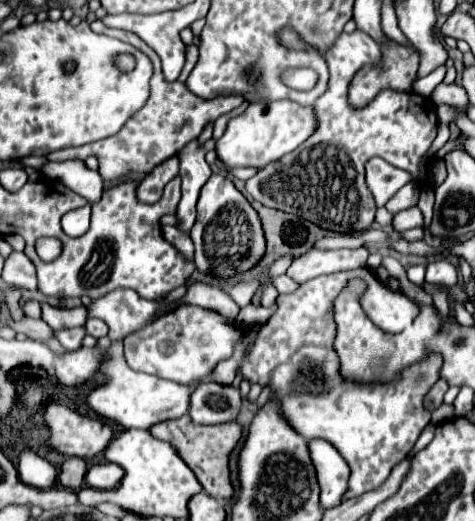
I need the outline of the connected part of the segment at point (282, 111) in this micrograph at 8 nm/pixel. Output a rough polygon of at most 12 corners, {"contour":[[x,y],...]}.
{"contour":[[250,103],[216,141],[228,167],[262,167],[314,131],[312,107]]}

